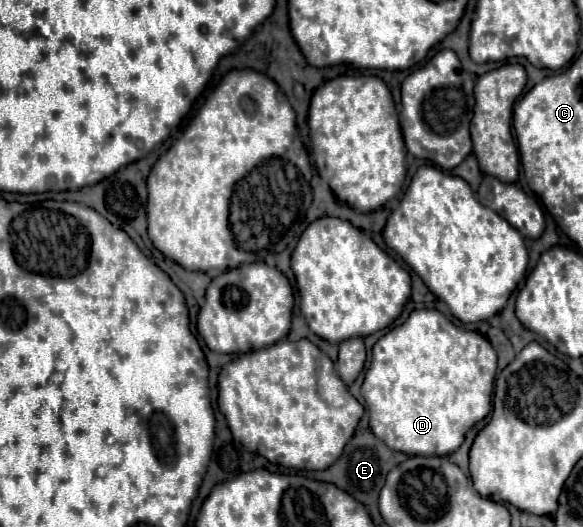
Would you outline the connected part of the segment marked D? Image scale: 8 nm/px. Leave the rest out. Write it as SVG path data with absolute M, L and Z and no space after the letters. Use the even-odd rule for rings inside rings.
M415 309L405 323L387 331L375 345L365 373L361 395L369 407L369 427L387 447L407 455L449 455L461 443L469 427L491 411L497 355L489 339L463 329L437 309Z

